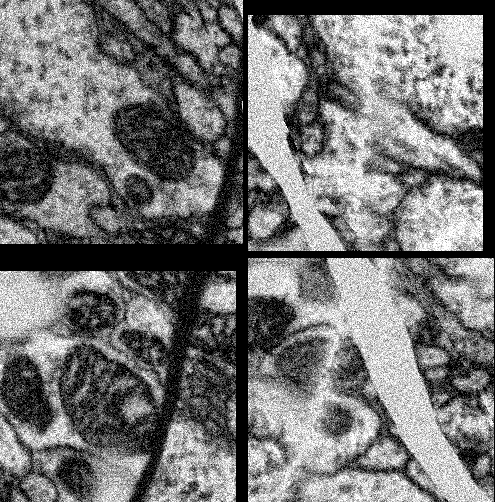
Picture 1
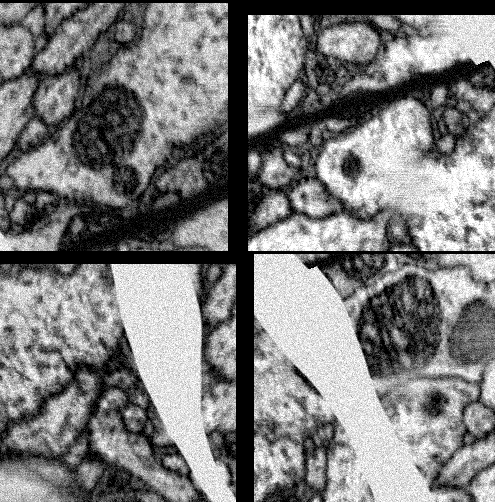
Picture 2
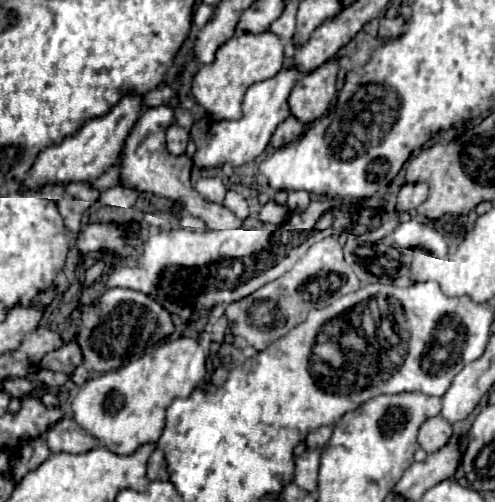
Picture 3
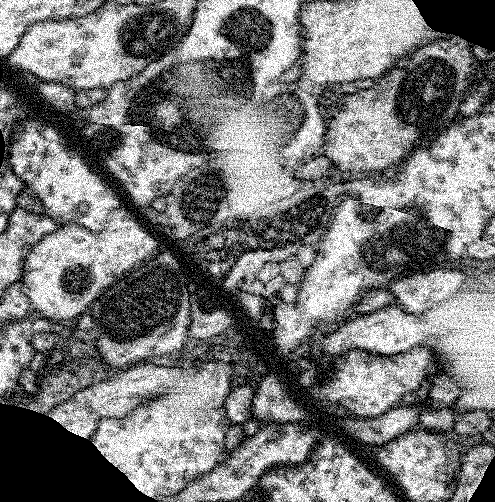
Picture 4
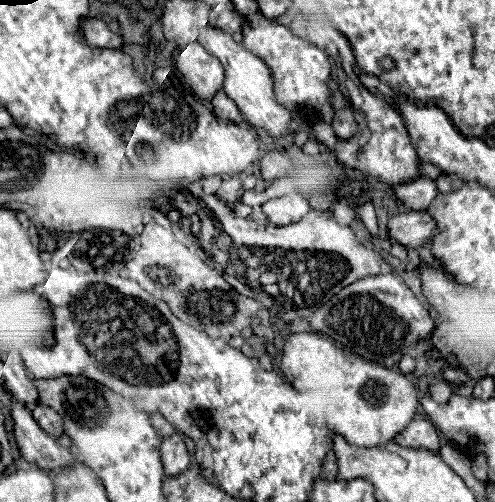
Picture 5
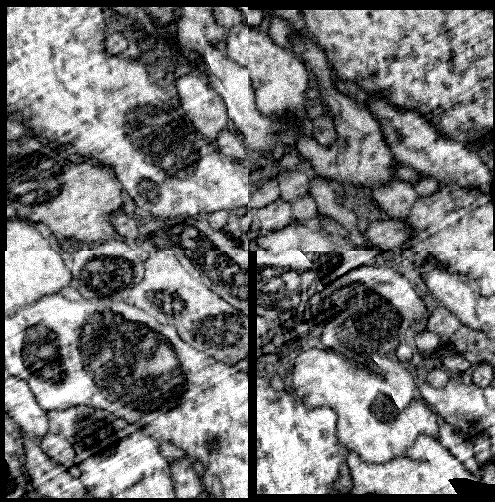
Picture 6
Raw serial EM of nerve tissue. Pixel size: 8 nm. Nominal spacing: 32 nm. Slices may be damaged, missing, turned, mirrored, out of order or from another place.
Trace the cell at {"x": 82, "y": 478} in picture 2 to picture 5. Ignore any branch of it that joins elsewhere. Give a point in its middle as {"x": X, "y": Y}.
{"x": 418, "y": 195}

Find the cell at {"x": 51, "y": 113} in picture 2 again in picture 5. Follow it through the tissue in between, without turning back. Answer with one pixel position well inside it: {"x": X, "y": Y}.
{"x": 205, "y": 74}

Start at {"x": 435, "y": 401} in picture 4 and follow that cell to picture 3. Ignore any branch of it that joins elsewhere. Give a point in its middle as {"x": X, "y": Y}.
{"x": 266, "y": 9}

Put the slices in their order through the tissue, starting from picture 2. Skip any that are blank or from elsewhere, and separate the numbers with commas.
2, 3, 1, 6, 5, 4

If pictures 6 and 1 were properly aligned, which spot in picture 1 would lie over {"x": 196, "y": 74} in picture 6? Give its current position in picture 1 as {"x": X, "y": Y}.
{"x": 190, "y": 81}

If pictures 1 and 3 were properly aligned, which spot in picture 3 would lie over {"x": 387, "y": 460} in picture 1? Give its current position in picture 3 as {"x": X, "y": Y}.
{"x": 65, "y": 445}

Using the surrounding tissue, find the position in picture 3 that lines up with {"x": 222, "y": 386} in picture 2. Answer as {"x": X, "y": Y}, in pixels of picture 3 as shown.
{"x": 221, "y": 123}

